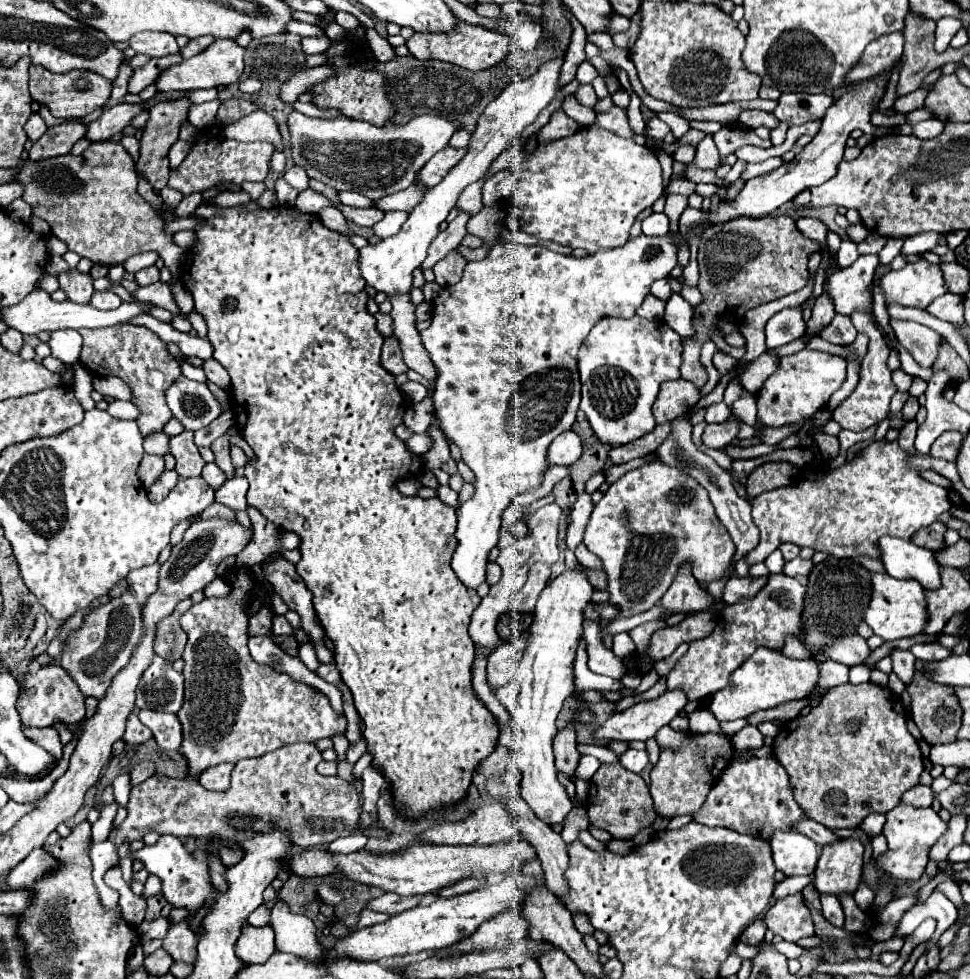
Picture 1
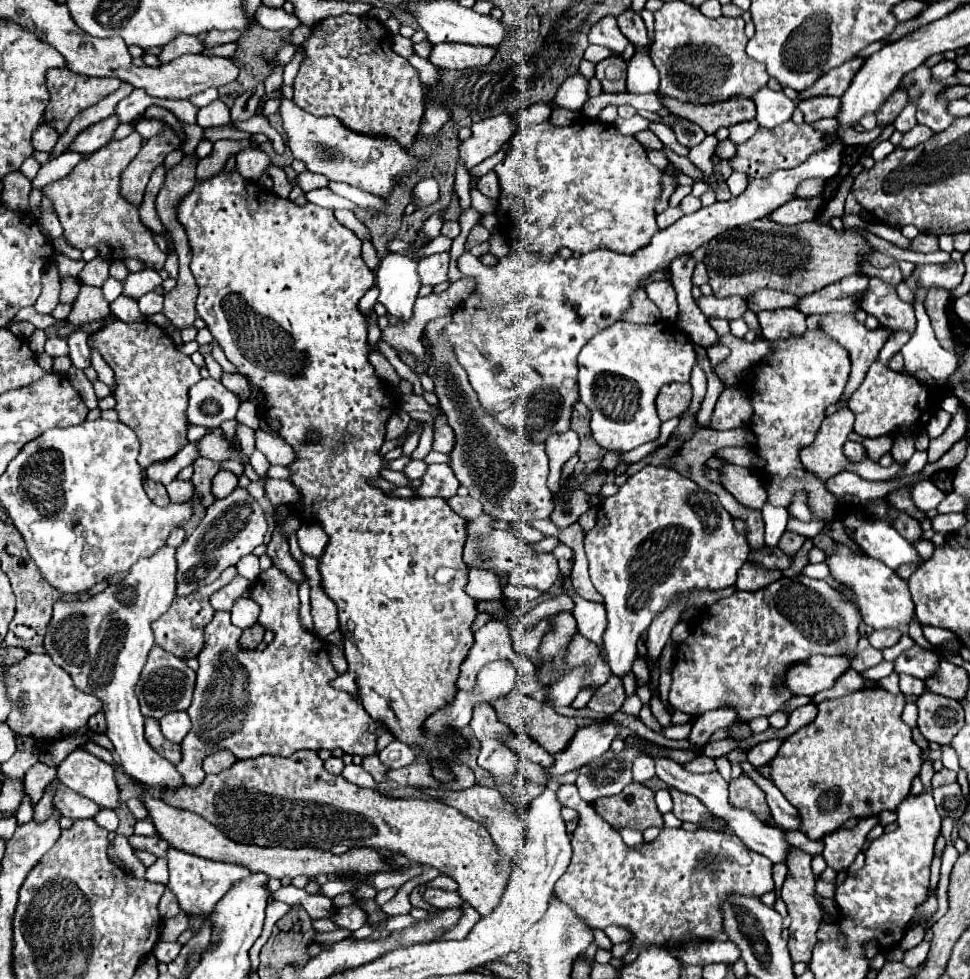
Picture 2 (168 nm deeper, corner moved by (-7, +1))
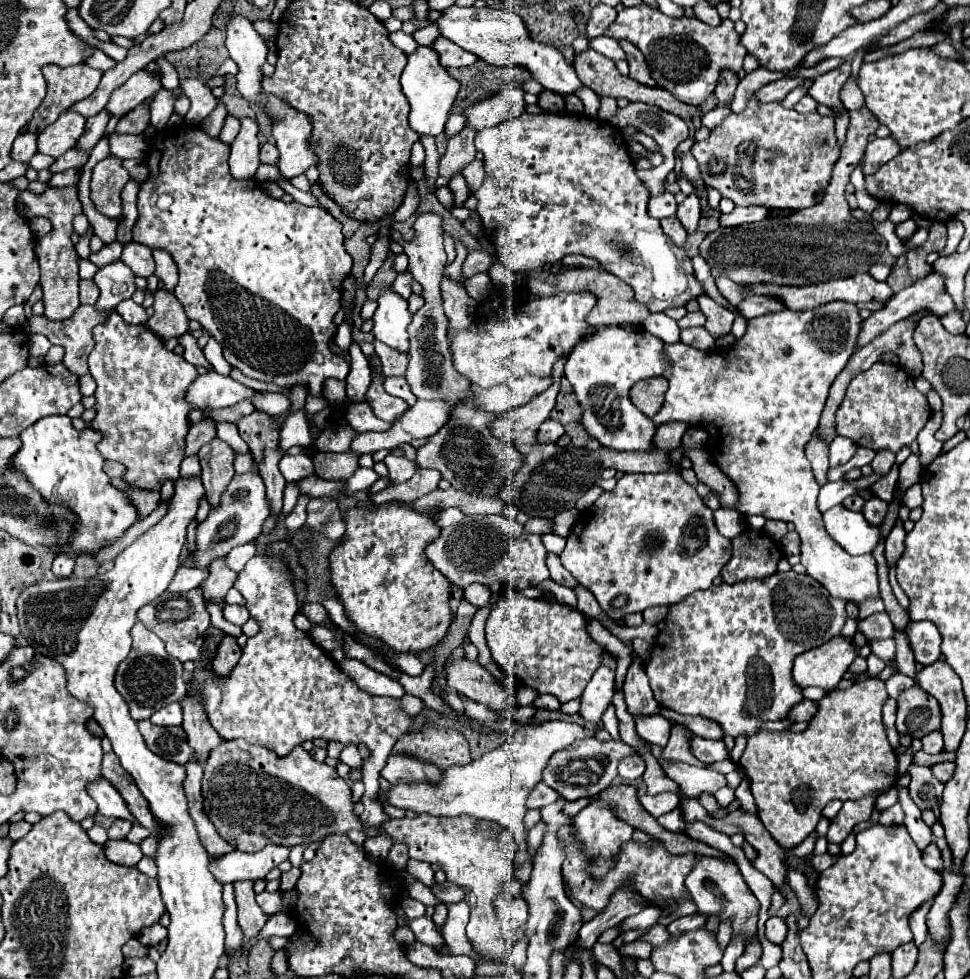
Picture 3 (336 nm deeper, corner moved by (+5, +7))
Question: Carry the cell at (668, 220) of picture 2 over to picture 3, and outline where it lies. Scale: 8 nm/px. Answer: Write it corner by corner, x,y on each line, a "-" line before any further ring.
661,193
649,199
649,215
655,219
663,219
663,217
671,217
677,211
677,201
671,193

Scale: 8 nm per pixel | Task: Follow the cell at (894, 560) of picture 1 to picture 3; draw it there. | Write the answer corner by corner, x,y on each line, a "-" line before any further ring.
843,505
825,511
823,525
827,535
849,555
871,553
879,543
879,527
869,525
863,513
849,511

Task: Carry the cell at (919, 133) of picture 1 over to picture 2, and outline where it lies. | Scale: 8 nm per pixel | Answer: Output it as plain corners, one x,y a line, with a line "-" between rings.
915,125
911,131
907,131
903,135
903,141
901,141
901,147
915,147
927,139
933,137
933,131
929,131
929,127
925,125

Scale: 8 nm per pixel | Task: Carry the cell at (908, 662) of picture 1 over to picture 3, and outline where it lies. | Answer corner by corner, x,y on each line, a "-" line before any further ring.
895,673
895,675
891,675
889,679
887,679
887,693
889,693
889,697
897,697
903,689
909,689
909,687
913,687
915,685
915,681
913,679
909,679
907,675
903,675
903,673

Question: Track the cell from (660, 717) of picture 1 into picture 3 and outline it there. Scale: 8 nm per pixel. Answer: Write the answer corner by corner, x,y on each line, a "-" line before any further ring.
547,721
543,725
523,725
519,727
503,745
497,749
485,753
483,757
461,765
461,767
449,767
441,771
441,781
435,783
407,783
401,781
397,785
391,785
389,791
379,789
377,801
381,805
393,805
405,811
415,813
429,813
429,815
443,815
443,817
455,817
455,815
471,815
477,819
489,819
501,823
505,829
511,831
515,837
515,843
521,845
525,841
525,799
529,791
541,781
541,771
545,769
549,757
555,751
565,749
573,741
591,737
593,733
583,729
577,723
567,721

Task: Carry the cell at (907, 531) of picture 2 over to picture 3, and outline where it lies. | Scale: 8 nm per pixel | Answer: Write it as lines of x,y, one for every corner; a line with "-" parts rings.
871,497
871,499
863,505
863,509
861,509
863,517
865,517
871,525
881,525
881,519
885,517
883,511
885,511
885,509
877,509
877,497

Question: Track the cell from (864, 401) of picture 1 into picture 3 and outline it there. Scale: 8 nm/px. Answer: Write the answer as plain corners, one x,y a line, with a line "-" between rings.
875,363
871,369
859,373
847,387
845,399
837,411
837,433
855,441
859,447
867,445
873,451
887,449
899,453
915,441
929,415
931,407
927,397
915,389
913,379
899,365

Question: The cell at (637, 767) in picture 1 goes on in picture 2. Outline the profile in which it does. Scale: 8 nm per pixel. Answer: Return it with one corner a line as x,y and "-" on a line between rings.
639,755
639,759
633,761
633,779
635,781
649,781
655,775
655,761
649,755

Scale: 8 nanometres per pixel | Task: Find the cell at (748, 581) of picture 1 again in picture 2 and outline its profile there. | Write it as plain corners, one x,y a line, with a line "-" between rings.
745,563
739,571
735,587
741,591
759,591
759,589
767,587
769,583
781,579
781,575
783,573
777,569
761,569
753,563

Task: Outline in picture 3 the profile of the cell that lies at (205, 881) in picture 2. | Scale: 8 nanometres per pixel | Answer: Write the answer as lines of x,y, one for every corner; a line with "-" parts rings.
265,845
257,853
231,851
221,859
211,861
209,869
221,883
235,883
241,879
265,879
265,875
289,857
289,847
285,845

